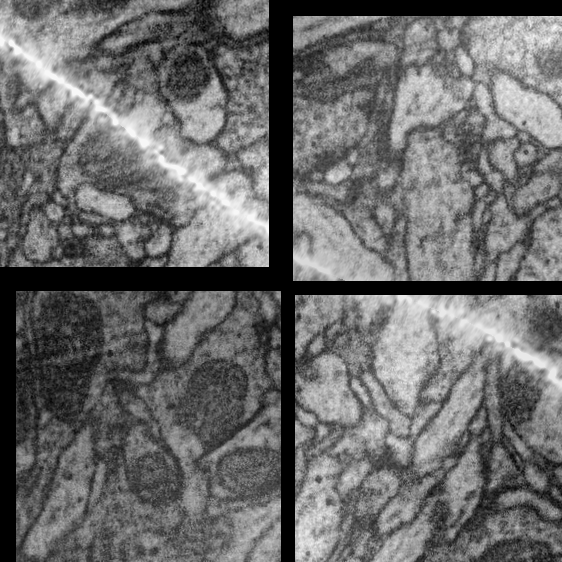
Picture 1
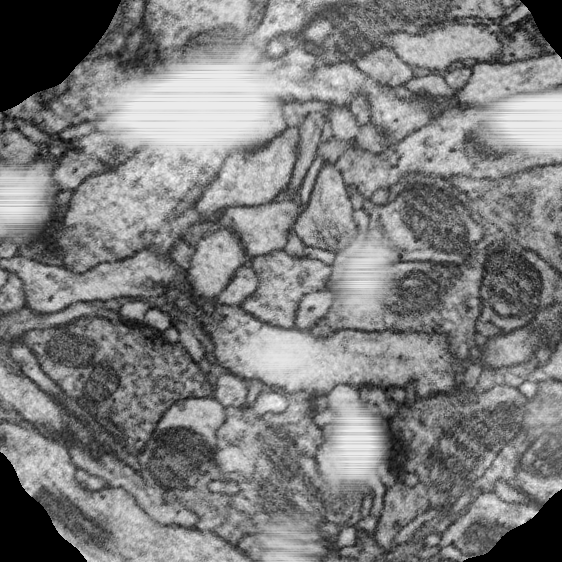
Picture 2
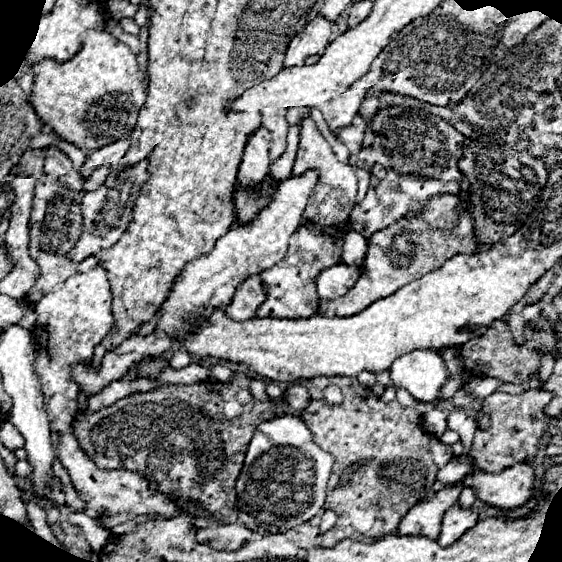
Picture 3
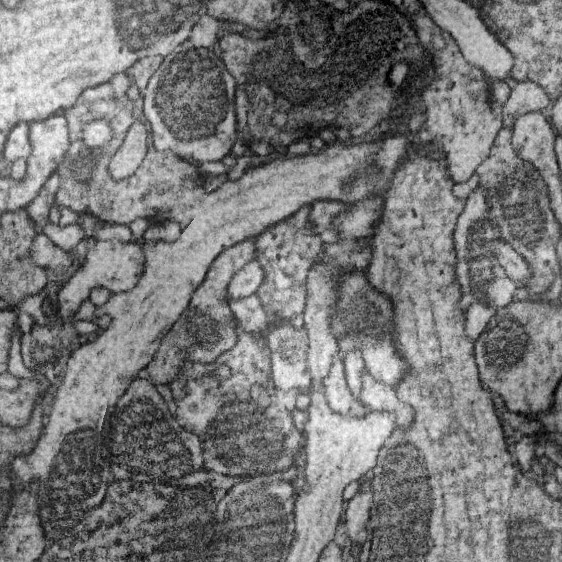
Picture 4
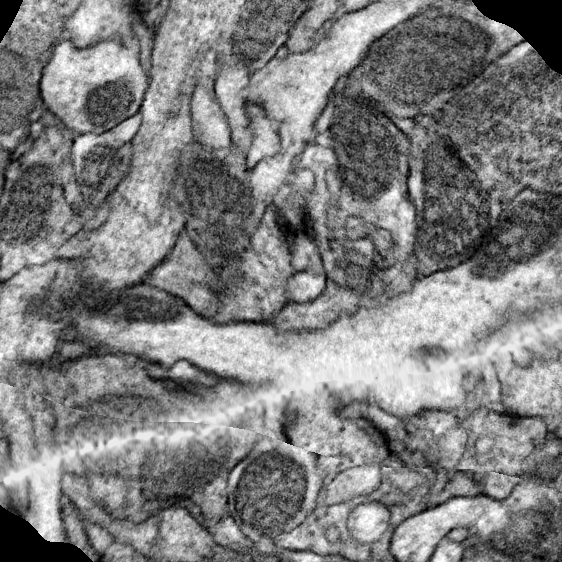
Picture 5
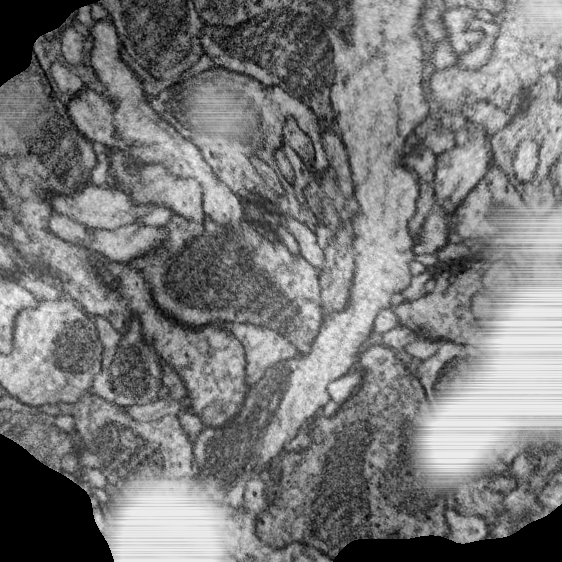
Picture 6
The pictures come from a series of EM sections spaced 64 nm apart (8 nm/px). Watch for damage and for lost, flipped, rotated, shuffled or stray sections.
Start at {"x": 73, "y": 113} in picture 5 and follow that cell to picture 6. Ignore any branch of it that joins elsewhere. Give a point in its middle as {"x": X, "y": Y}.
{"x": 56, "y": 355}

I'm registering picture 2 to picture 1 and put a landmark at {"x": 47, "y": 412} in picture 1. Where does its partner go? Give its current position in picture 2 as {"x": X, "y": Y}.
{"x": 533, "y": 417}

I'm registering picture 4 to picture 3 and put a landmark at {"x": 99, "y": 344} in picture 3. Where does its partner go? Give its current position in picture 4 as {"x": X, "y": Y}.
{"x": 428, "y": 114}

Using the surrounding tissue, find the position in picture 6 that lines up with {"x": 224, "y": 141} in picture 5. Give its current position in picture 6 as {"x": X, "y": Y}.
{"x": 165, "y": 233}

